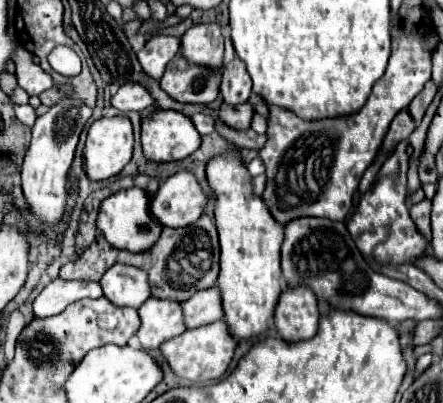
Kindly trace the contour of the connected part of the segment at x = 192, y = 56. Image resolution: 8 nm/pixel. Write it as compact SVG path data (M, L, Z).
M194 24L180 38L180 54L190 64L222 70L224 36L220 24Z

